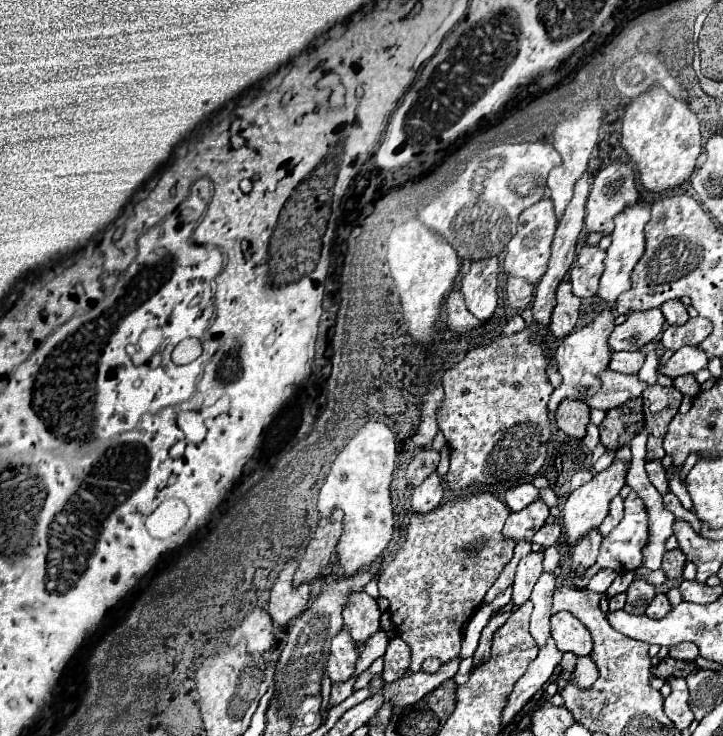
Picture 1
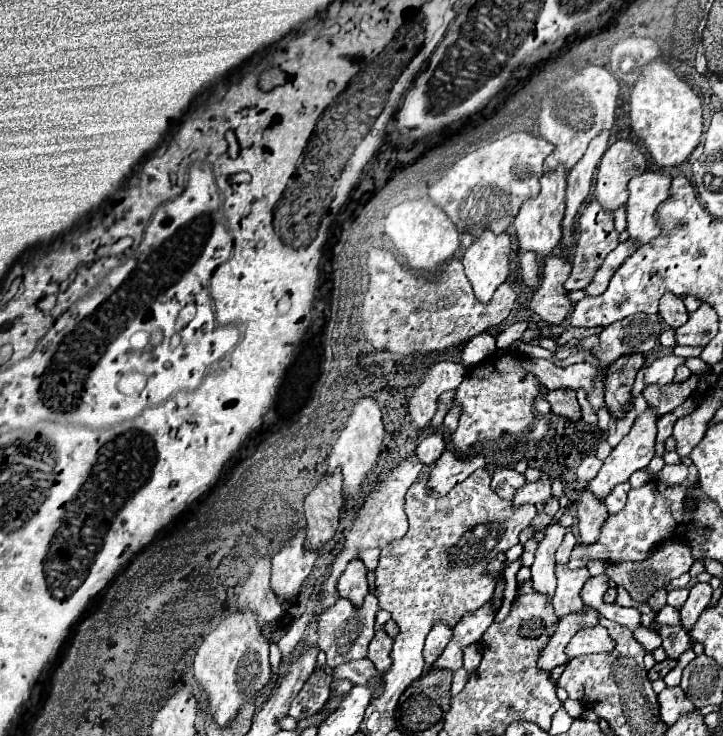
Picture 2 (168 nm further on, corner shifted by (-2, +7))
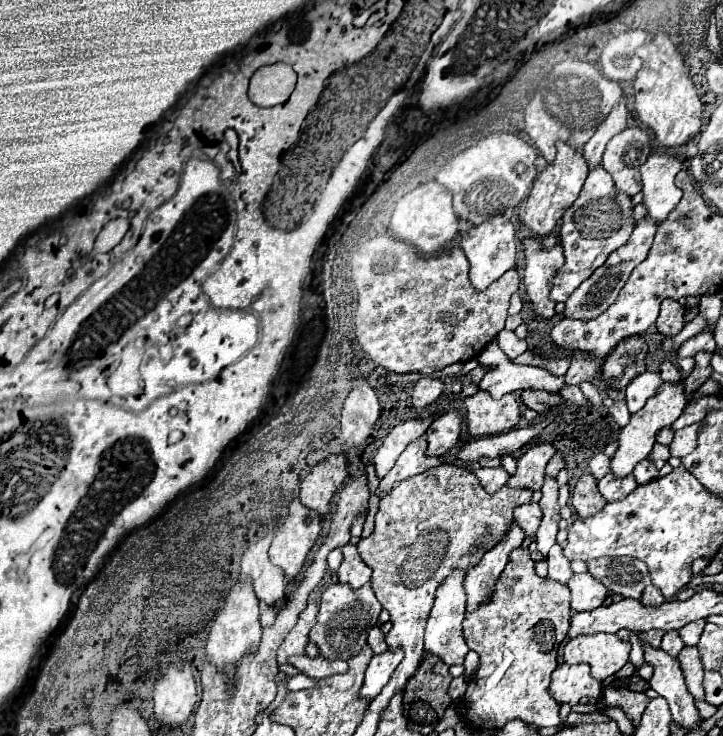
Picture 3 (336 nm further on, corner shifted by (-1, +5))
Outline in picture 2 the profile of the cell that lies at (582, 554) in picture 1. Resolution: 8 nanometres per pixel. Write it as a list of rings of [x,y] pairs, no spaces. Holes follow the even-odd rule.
[[[581,490],[579,498],[577,498],[577,518],[579,518],[579,540],[583,544],[591,544],[595,542],[595,538],[599,536],[599,530],[607,518],[607,508],[603,504],[603,500],[599,500],[593,492],[589,490]]]

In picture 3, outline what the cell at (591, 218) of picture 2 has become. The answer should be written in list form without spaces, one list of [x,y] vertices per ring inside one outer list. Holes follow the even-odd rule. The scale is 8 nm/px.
[[[602,166],[594,168],[588,174],[578,200],[562,216],[560,240],[562,240],[566,264],[558,270],[556,278],[552,280],[550,298],[554,302],[564,302],[586,278],[590,278],[590,274],[598,266],[602,266],[602,262],[606,262],[606,258],[616,248],[626,244],[626,240],[630,238],[632,230],[634,230],[634,220],[632,220],[630,196],[626,196],[622,192],[618,194],[614,190],[612,176]]]

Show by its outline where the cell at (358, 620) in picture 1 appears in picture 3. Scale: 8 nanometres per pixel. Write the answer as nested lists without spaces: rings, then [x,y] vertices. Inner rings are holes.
[[[346,544],[342,548],[342,552],[344,552],[344,560],[338,570],[338,580],[342,584],[350,584],[352,588],[360,588],[362,584],[366,584],[370,580],[370,566],[366,566],[362,562],[356,546]]]

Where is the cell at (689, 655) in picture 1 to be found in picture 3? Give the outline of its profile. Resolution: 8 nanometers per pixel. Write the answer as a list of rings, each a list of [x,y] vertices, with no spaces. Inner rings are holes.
[[[670,630],[670,632],[664,634],[660,648],[662,648],[664,652],[668,652],[670,656],[678,658],[678,652],[684,648],[684,642],[682,642],[682,638],[680,638],[680,634],[678,634],[676,630]]]

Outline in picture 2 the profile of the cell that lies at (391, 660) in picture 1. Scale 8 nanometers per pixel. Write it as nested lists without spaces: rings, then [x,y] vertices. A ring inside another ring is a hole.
[[[379,630],[375,632],[371,644],[369,644],[369,652],[367,652],[367,658],[373,662],[373,666],[381,672],[387,672],[389,666],[391,666],[391,658],[389,658],[389,652],[391,652],[391,638],[387,636],[385,630]]]

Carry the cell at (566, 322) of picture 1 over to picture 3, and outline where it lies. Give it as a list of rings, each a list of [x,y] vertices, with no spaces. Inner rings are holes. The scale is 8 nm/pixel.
[[[538,238],[524,240],[524,254],[526,254],[526,268],[524,268],[524,284],[528,298],[534,306],[534,312],[540,318],[554,318],[556,316],[556,302],[550,300],[550,280],[558,274],[558,268],[564,264],[562,248],[556,244],[552,250],[542,252]]]

